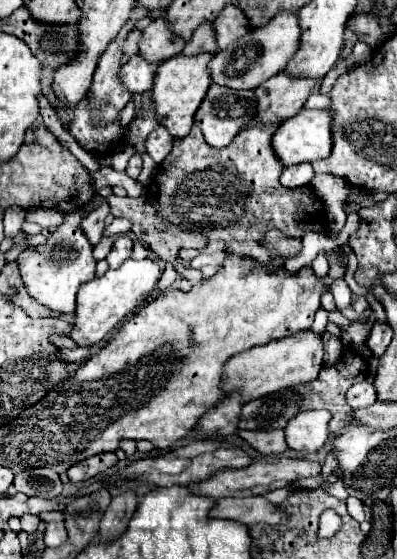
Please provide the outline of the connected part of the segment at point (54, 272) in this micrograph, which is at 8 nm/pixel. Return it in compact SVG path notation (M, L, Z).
M75 210L73 214L63 214L63 224L47 238L45 250L29 248L19 254L19 270L21 278L29 290L29 296L41 302L43 306L57 310L61 314L73 314L75 312L75 294L77 288L89 280L95 278L95 258L93 258L93 244L87 242L85 234L81 234L81 220L83 212Z

